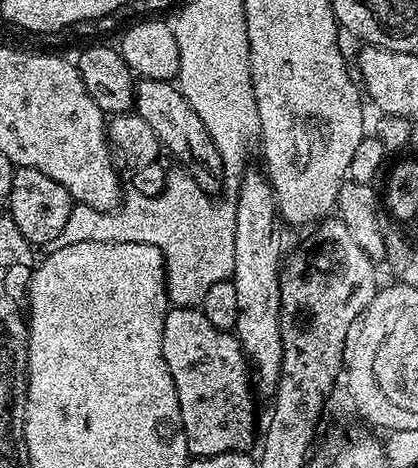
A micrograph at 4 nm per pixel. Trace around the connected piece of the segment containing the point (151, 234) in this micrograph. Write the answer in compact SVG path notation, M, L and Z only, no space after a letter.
M176 167L173 173L171 170L171 172L167 174L164 189L161 193L153 197L147 197L141 193L129 192L116 208L109 209L107 213L98 211L94 207L86 207L79 203L73 204L72 210L70 211L70 219L66 219L66 227L62 227L62 235L58 235L55 244L62 246L69 245L70 243L82 243L83 241L145 241L148 245L158 247L158 251L162 251L162 255L164 256L164 288L166 290L167 300L169 302L172 301L171 304L176 307L192 307L199 302L209 286L218 281L227 281L232 276L232 268L234 267L234 223L236 222L236 207L231 200L216 200L220 199L213 199L209 194L204 192L202 187L198 187L198 183L188 172L183 168Z

